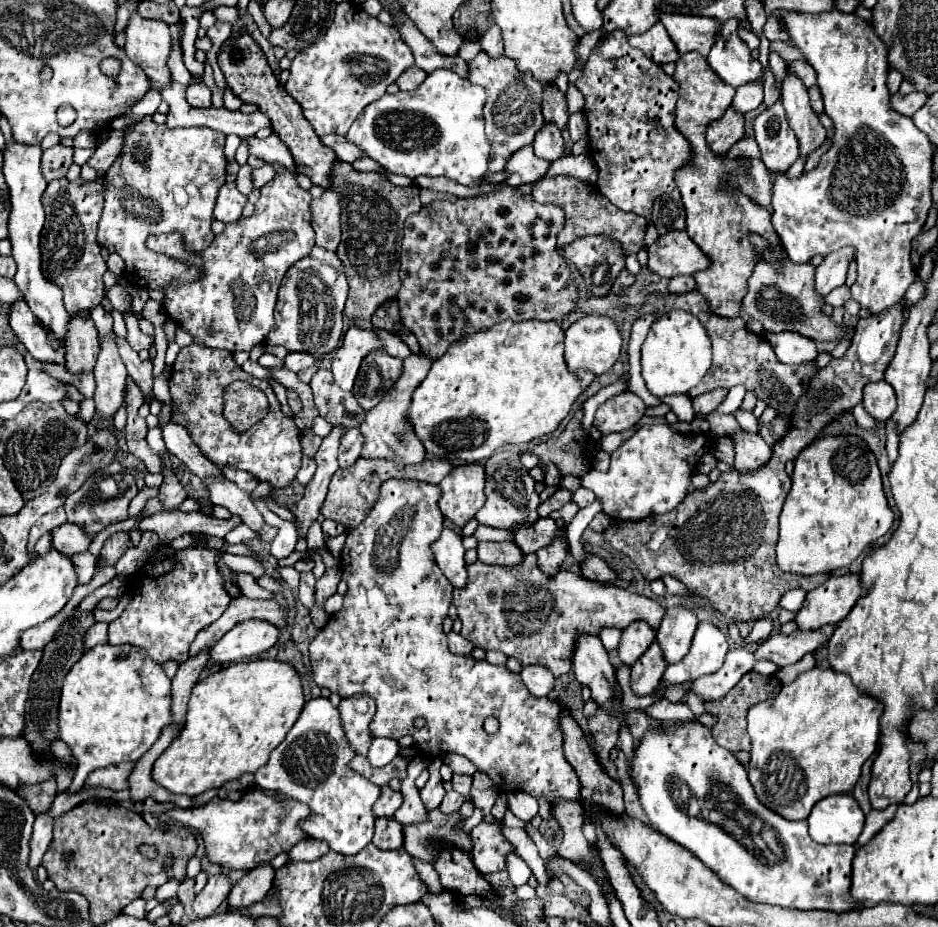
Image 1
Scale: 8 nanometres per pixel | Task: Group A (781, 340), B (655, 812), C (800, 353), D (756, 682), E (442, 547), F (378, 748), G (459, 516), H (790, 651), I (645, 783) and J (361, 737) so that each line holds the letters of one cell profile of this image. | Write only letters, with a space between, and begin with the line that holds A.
A C
B I
D
E
F
G
H
J

